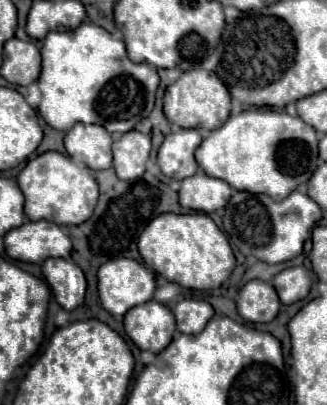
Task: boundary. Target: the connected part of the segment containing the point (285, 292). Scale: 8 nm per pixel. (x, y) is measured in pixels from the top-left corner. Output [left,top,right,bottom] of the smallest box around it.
[273,265,311,305]

